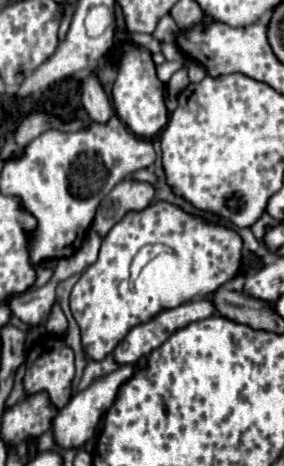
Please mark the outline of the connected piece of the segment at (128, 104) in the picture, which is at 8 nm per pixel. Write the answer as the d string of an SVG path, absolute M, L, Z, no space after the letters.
M132 44L132 46L124 46L122 50L114 50L112 56L114 60L122 62L118 78L112 88L114 112L126 122L126 126L134 134L144 138L154 138L166 126L168 110L164 106L164 82L160 82L156 76L152 54L146 48Z

